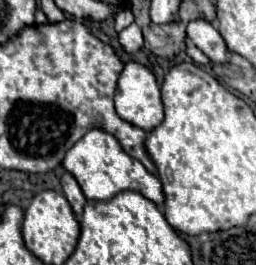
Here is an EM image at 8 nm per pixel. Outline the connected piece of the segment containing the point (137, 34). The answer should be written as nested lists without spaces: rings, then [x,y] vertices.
[[[130,24],[120,32],[120,44],[128,54],[136,54],[142,48],[142,32],[136,24]]]

